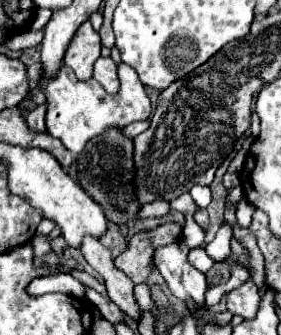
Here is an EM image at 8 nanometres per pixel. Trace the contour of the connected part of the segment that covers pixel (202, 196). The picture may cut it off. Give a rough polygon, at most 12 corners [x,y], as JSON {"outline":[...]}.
{"outline":[[196,184],[190,195],[200,208],[212,201],[208,186]]}

